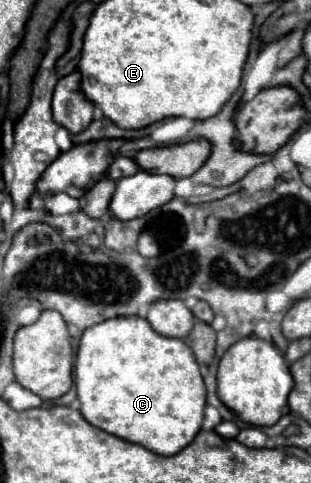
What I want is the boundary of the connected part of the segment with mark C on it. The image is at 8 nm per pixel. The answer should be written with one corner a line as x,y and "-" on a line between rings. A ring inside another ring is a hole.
115,317
89,327
79,341
75,354
74,385
81,403
81,415
97,429
119,439
139,443
159,455
175,455
187,447
201,431
205,411
205,385
201,365
195,361
189,345
155,333
141,317

